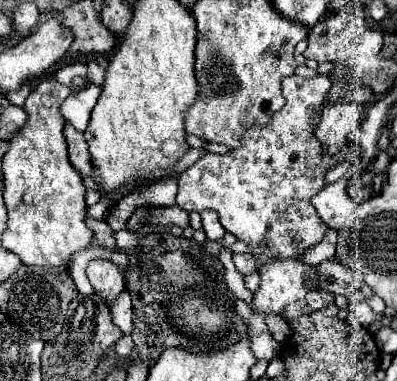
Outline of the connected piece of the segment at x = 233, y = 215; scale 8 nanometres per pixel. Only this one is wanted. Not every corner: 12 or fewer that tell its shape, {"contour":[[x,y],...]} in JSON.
{"contour":[[325,74],[239,148],[179,176],[177,206],[291,258],[327,232],[311,198],[329,158],[309,126]]}

